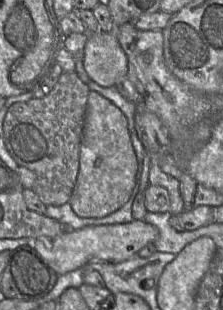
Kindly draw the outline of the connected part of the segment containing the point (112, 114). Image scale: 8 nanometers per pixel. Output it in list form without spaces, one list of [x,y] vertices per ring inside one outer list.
[[[90,90],[79,153],[79,172],[69,203],[81,218],[101,218],[120,209],[136,185],[138,161],[123,112]]]

